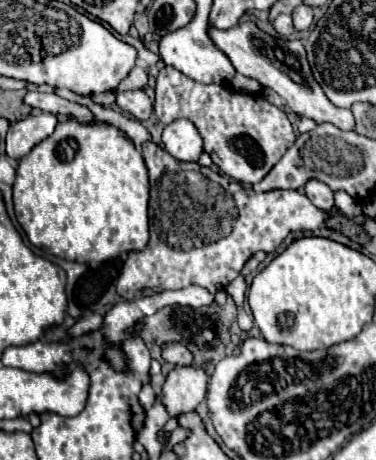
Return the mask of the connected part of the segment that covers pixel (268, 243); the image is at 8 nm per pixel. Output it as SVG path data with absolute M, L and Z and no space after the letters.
M154 142L142 144L142 156L150 172L150 242L146 250L130 252L128 260L124 262L122 274L116 284L118 294L124 300L144 298L164 290L182 290L192 284L198 284L216 294L240 274L242 266L252 254L260 250L266 254L274 252L290 232L312 232L320 228L330 214L316 208L308 200L308 196L298 190L270 190L256 194L250 186L222 176L212 168L202 168L198 162L178 162Z

